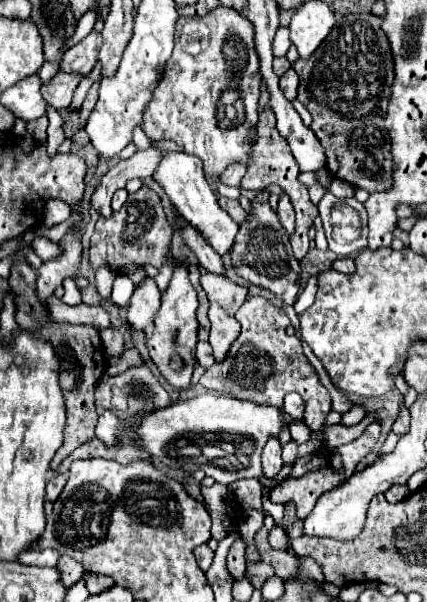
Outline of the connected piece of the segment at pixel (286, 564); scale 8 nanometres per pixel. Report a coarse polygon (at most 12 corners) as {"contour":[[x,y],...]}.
{"contour":[[265,528],[255,542],[263,562],[273,564],[281,580],[297,578],[299,562],[271,548]]}

